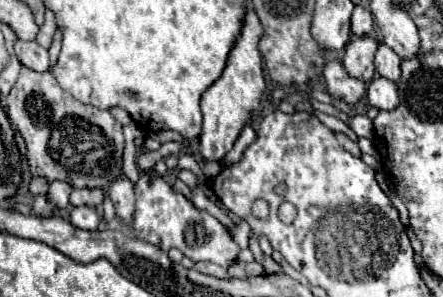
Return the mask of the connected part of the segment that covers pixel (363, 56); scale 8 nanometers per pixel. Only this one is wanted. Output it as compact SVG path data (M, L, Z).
M369 35L351 39L343 51L343 57L341 57L347 73L355 79L369 83L373 79L373 73L375 73L373 57L375 57L377 47L379 47L379 41L369 37Z

